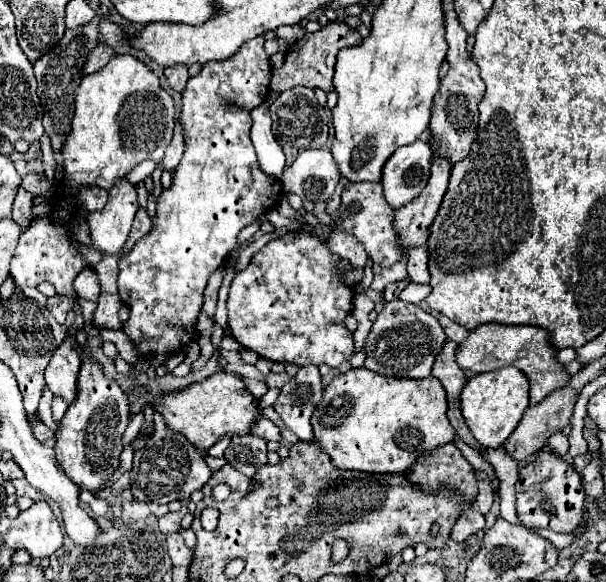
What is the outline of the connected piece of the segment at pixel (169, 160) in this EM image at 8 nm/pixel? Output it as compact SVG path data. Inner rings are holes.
M178 121L176 127L174 127L174 139L172 139L172 143L168 145L166 155L164 155L164 159L162 159L164 169L176 169L178 163L180 163L180 159L182 159L182 153L184 153L184 127L182 127L182 123Z

